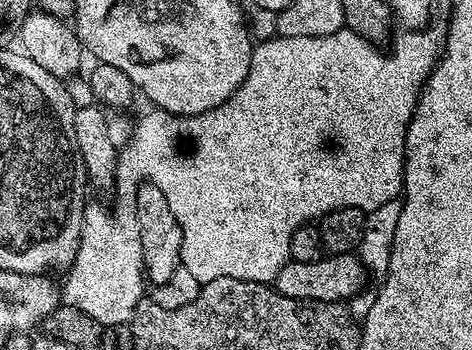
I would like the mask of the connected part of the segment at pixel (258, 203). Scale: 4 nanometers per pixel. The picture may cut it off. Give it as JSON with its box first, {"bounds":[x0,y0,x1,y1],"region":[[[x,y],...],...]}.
{"bounds":[123,30,434,283],"region":[[[340,30],[331,36],[295,36],[294,38],[282,38],[280,36],[272,36],[266,42],[257,42],[253,48],[251,56],[251,64],[247,76],[243,80],[243,84],[239,84],[239,88],[228,100],[221,106],[216,106],[214,110],[208,110],[202,114],[196,114],[190,118],[179,118],[175,114],[166,114],[164,112],[152,112],[153,114],[145,114],[137,122],[137,127],[133,130],[133,135],[129,138],[129,143],[126,144],[125,150],[123,146],[123,158],[129,161],[129,170],[133,174],[138,174],[141,180],[146,183],[153,183],[155,187],[161,186],[160,191],[165,190],[164,194],[169,194],[169,198],[173,198],[173,194],[177,194],[177,198],[185,198],[185,190],[189,190],[189,186],[193,186],[193,194],[197,194],[197,186],[201,186],[201,214],[197,214],[197,210],[193,210],[193,218],[189,218],[188,232],[182,232],[181,257],[180,265],[187,268],[187,272],[198,275],[202,283],[210,282],[211,280],[219,280],[220,278],[234,278],[235,280],[247,280],[248,282],[264,282],[272,283],[276,279],[277,273],[284,268],[285,263],[290,261],[291,251],[293,248],[293,237],[300,226],[312,223],[314,220],[320,219],[326,214],[330,214],[333,210],[337,210],[340,206],[350,206],[351,208],[359,208],[363,211],[371,211],[379,208],[381,204],[391,201],[398,197],[403,190],[403,175],[405,172],[405,133],[409,127],[409,117],[413,114],[413,109],[417,106],[417,95],[431,69],[434,65],[433,58],[433,42],[426,42],[422,36],[414,36],[412,33],[405,32],[402,38],[397,38],[393,42],[393,54],[381,55],[376,50],[374,43],[368,38],[361,37],[354,30]]]}

